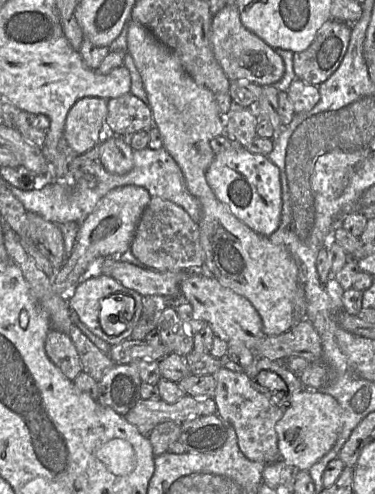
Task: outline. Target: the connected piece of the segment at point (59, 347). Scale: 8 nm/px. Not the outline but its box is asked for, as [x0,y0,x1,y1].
[45,329,83,380]

